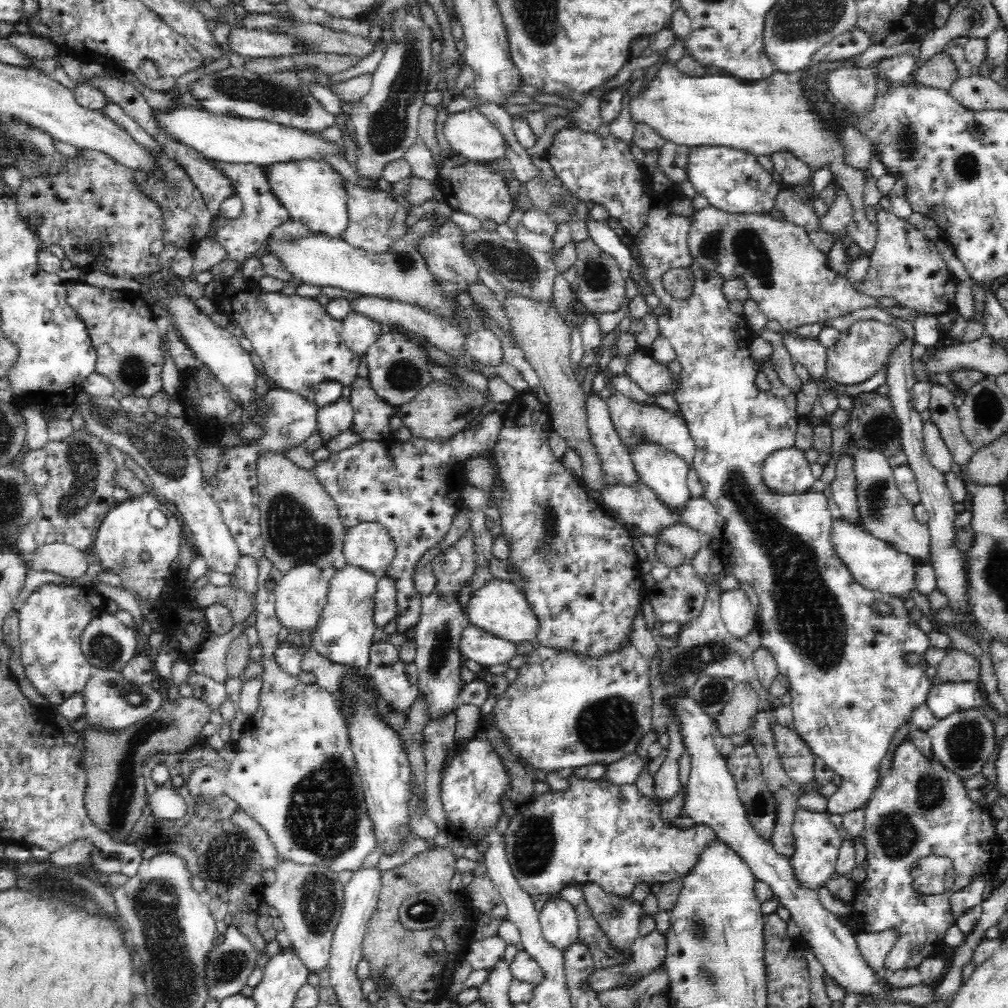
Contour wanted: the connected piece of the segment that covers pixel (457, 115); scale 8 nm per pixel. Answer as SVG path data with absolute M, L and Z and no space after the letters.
M474 108L452 113L444 124L444 135L455 152L469 161L486 163L506 155L503 134Z

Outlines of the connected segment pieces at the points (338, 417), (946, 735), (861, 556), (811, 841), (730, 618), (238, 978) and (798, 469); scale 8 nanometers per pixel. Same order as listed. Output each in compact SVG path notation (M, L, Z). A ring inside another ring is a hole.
M340 396L334 403L318 409L317 430L324 443L352 426L354 409L349 397Z
M980 707L954 712L946 718L939 719L930 730L927 730L927 735L931 739L934 758L954 775L958 775L960 780L970 779L980 774L998 744L994 724Z
M844 518L834 520L830 539L838 558L848 567L856 582L864 588L877 590L885 596L900 598L903 601L907 599L907 594L917 589L916 560L893 549L888 542L871 536L863 528L857 528Z
M799 806L795 810L792 826L794 837L794 852L790 854L790 862L796 875L797 882L809 890L823 892L824 884L835 872L837 856L843 840L830 821L830 815L826 812L810 811Z
M742 587L722 592L719 612L728 632L736 638L744 639L750 630L757 628L755 607Z
M234 925L227 926L222 944L213 942L211 952L207 957L207 993L210 998L221 1001L228 996L234 996L248 986L248 978L256 968L256 951Z
M783 448L773 452L764 462L761 474L763 483L771 493L779 496L810 492L815 478L802 449Z

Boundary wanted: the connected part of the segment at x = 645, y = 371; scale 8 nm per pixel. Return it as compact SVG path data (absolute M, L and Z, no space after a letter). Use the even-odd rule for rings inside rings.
M638 347L634 350L634 353L626 361L625 374L628 375L632 382L635 382L647 395L656 395L660 392L670 392L676 390L679 386L682 386L682 374L680 380L676 378L672 381L670 375L668 375L668 368L665 364L660 364L654 361L650 356L650 348Z

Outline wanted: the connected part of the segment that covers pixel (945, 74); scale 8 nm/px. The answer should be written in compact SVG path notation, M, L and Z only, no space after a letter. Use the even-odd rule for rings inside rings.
M944 50L917 70L915 78L922 85L949 91L952 84L958 80L958 70L951 56Z

